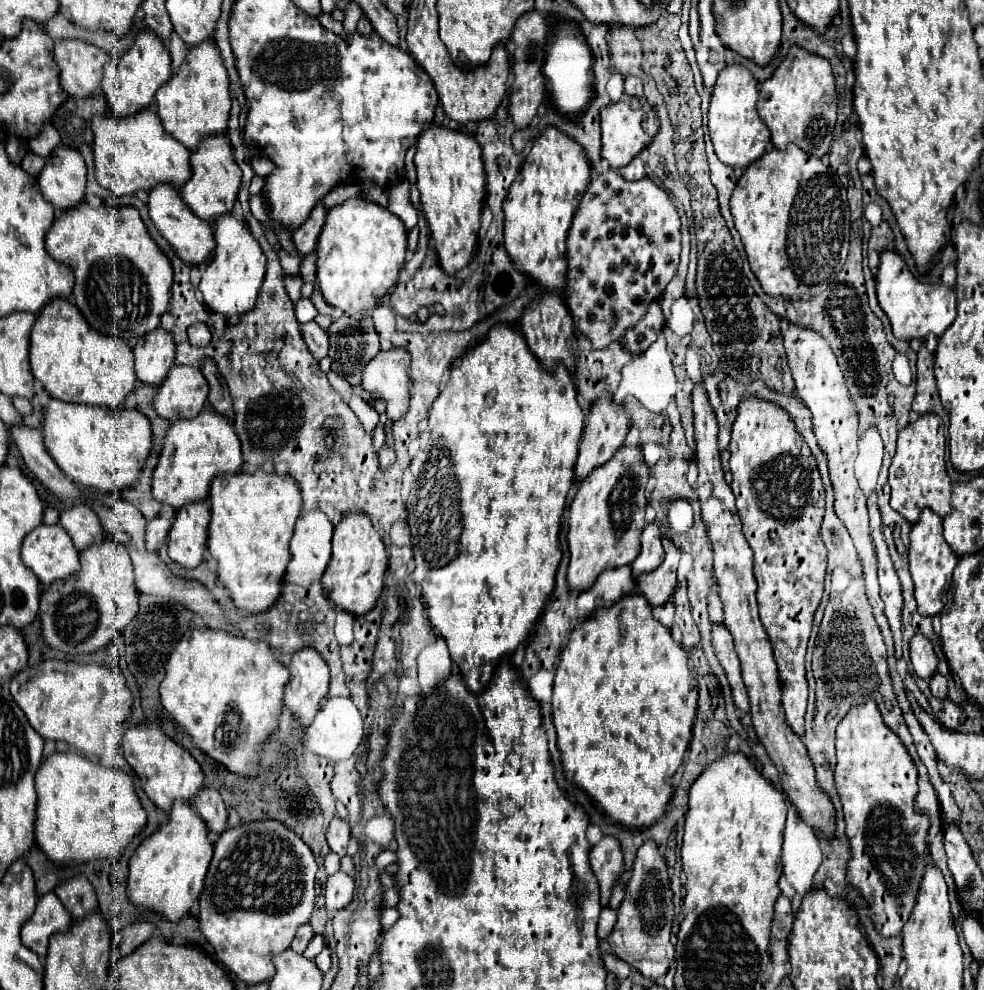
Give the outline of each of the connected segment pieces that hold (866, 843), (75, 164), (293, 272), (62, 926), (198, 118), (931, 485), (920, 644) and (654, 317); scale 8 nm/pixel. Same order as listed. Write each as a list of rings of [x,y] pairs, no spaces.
[[[875,701],[851,707],[843,721],[837,725],[837,767],[835,787],[845,813],[845,833],[851,841],[851,861],[847,867],[847,879],[857,887],[867,903],[871,905],[873,921],[883,937],[901,935],[903,925],[909,919],[911,907],[915,905],[915,891],[923,877],[923,867],[931,861],[927,851],[927,827],[929,819],[915,807],[917,797],[917,767],[901,743],[899,735],[883,723],[883,717]]]
[[[59,145],[47,159],[39,173],[39,187],[43,197],[53,207],[65,211],[75,207],[85,197],[85,161],[79,151]]]
[[[281,251],[281,253],[279,253],[279,259],[281,259],[281,267],[283,267],[285,275],[289,275],[289,277],[293,277],[293,279],[301,279],[301,273],[299,273],[301,261],[299,261],[295,255],[289,255],[287,251]]]
[[[51,891],[39,897],[35,913],[21,929],[21,941],[31,947],[41,961],[45,961],[49,937],[57,931],[67,931],[67,927],[71,927],[71,921],[73,919],[67,909],[63,909],[63,903],[59,903],[59,897],[55,897]]]
[[[205,39],[197,45],[187,45],[185,61],[157,91],[155,101],[157,115],[161,117],[165,131],[171,133],[177,141],[181,141],[187,149],[195,149],[195,143],[199,143],[203,135],[223,133],[227,129],[231,109],[229,77],[213,39]]]
[[[925,413],[917,421],[909,423],[899,431],[897,451],[889,467],[889,485],[891,485],[891,507],[901,513],[909,523],[919,519],[919,511],[929,507],[939,517],[951,511],[951,479],[945,471],[945,435],[943,421],[935,413]]]
[[[915,635],[911,639],[911,663],[915,669],[915,675],[929,681],[937,673],[937,655],[933,651],[933,645],[927,637]]]
[[[651,303],[647,315],[633,327],[627,331],[627,347],[633,347],[633,353],[641,353],[645,351],[657,337],[657,333],[663,329],[665,319],[661,313],[659,303]]]

